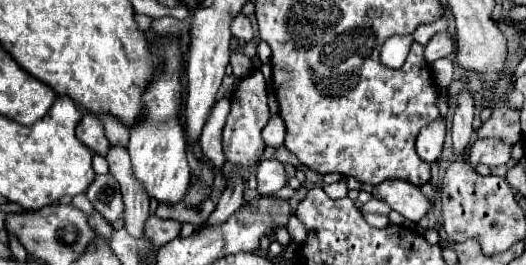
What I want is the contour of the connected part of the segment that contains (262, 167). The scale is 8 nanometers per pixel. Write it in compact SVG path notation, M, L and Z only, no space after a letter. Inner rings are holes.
M262 160L258 164L256 178L258 178L258 194L260 196L274 196L286 184L284 166L278 160Z

